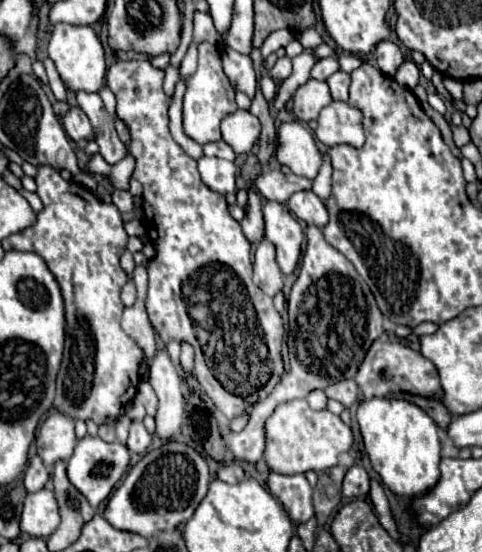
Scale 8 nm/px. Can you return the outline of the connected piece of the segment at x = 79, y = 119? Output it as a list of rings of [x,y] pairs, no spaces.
[[[71,107],[71,111],[63,117],[63,127],[73,141],[81,141],[81,139],[91,141],[93,139],[93,127],[91,127],[87,115],[79,107]]]

